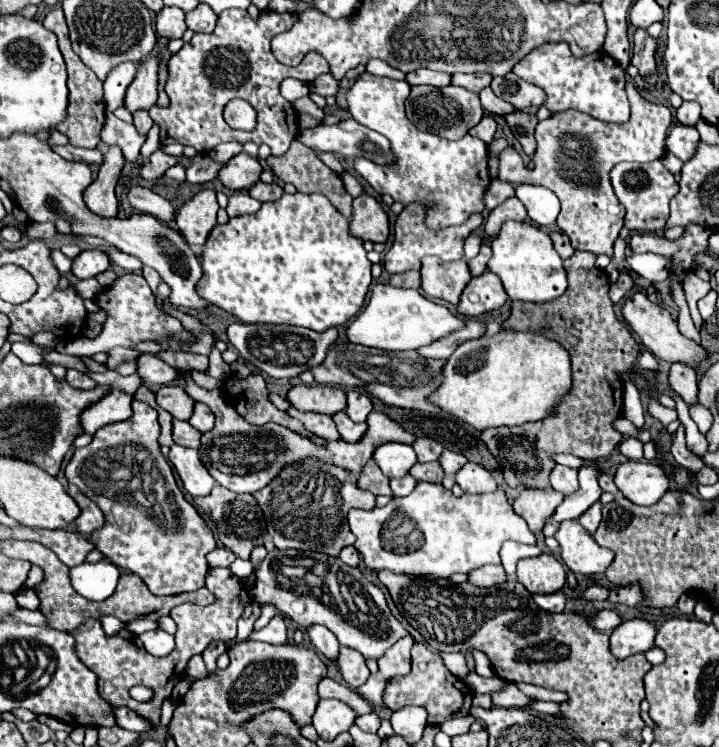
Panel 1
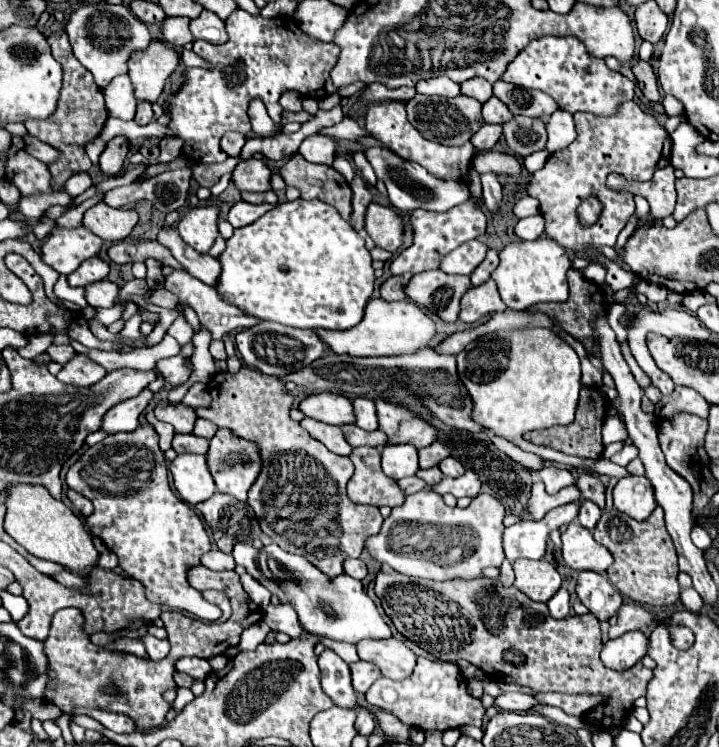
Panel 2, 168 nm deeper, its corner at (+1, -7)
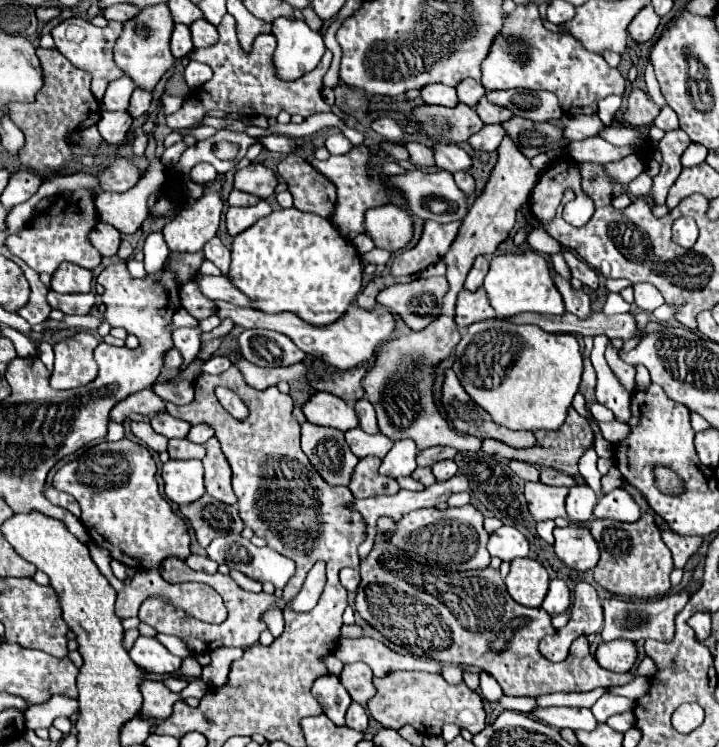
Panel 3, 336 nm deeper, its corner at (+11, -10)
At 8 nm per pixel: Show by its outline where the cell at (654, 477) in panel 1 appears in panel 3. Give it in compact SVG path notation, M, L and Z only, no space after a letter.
M613 489L611 493L599 499L593 515L603 519L633 523L641 517L641 509L637 507L637 503L631 499L631 495L625 489Z

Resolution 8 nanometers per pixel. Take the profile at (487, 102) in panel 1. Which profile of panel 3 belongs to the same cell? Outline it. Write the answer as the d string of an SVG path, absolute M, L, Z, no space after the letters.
M481 97L481 101L477 103L477 115L481 117L483 123L505 123L513 117L513 113L505 107L499 107L499 105L493 105L489 103L485 97Z

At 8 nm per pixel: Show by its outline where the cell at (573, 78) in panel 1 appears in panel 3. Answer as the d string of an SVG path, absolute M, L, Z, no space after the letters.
M531 1L527 7L517 7L513 13L507 15L505 19L505 27L503 31L495 37L491 53L487 55L487 59L481 65L483 71L483 87L487 91L493 89L513 89L513 87L521 87L521 89L547 89L551 93L557 95L563 113L567 115L595 115L597 113L597 103L609 95L623 95L625 87L627 87L627 79L619 73L619 69L611 69L605 59L597 53L587 51L577 39L573 39L571 35L565 33L553 33L549 29L543 27L537 5Z

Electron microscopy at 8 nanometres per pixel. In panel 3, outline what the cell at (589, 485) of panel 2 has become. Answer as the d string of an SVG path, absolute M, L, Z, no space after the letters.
M541 467L541 481L545 485L553 485L553 487L565 487L565 489L571 489L577 485L577 481L571 477L571 475L565 475L561 471L555 471L555 469L549 469L549 467Z

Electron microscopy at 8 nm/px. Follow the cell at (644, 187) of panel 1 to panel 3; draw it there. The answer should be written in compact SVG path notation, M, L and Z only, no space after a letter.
M683 129L669 131L659 141L658 150L663 158L663 165L661 165L661 171L653 177L653 185L651 185L651 191L647 195L651 205L663 205L665 203L669 187L673 185L673 181L682 171L681 155L689 143L691 143L691 139L685 135Z

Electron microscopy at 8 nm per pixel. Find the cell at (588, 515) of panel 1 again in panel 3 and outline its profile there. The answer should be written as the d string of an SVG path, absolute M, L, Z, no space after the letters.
M577 485L567 495L567 517L573 525L587 523L597 505L597 495L589 485Z

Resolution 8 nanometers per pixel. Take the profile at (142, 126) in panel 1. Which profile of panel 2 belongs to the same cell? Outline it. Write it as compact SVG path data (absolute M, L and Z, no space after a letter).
M139 102L139 104L137 104L137 116L135 116L135 122L137 122L137 124L149 124L151 120L153 120L151 102Z

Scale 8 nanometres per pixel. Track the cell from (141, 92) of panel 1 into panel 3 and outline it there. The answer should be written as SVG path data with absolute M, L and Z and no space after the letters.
M161 3L157 7L145 7L141 15L129 19L123 25L123 33L115 43L115 63L117 67L131 77L135 87L143 91L153 91L153 87L159 83L159 79L171 69L175 57L169 51L169 37L173 31L173 19L167 9L167 3Z

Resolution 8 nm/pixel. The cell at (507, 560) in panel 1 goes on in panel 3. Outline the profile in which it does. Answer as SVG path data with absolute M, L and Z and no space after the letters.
M503 525L495 533L491 533L487 549L491 557L499 557L501 561L513 561L515 557L527 557L529 543L515 527Z

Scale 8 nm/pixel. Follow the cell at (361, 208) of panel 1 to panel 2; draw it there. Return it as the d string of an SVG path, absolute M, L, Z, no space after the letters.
M375 202L369 204L365 230L373 238L373 242L387 252L397 252L403 244L403 220L389 206L381 206Z

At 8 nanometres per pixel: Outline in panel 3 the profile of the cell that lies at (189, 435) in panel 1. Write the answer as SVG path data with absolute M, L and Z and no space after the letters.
M169 439L169 457L171 459L203 459L205 447L191 443L189 439Z

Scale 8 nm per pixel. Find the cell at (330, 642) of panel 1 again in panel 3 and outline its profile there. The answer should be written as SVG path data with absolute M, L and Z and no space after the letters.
M321 675L315 679L313 687L313 697L319 701L323 707L323 713L337 725L345 725L345 711L351 705L351 695L345 691L341 685L339 677L335 675Z

